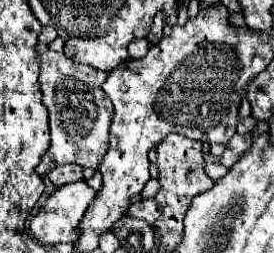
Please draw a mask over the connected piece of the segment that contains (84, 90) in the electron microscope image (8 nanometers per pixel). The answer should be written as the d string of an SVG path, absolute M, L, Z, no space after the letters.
M64 52L40 54L40 92L42 104L50 114L50 148L36 166L36 174L44 176L48 170L62 164L78 164L82 168L98 168L108 150L108 130L112 122L112 102L102 92L102 82L108 72L88 64L76 64Z

